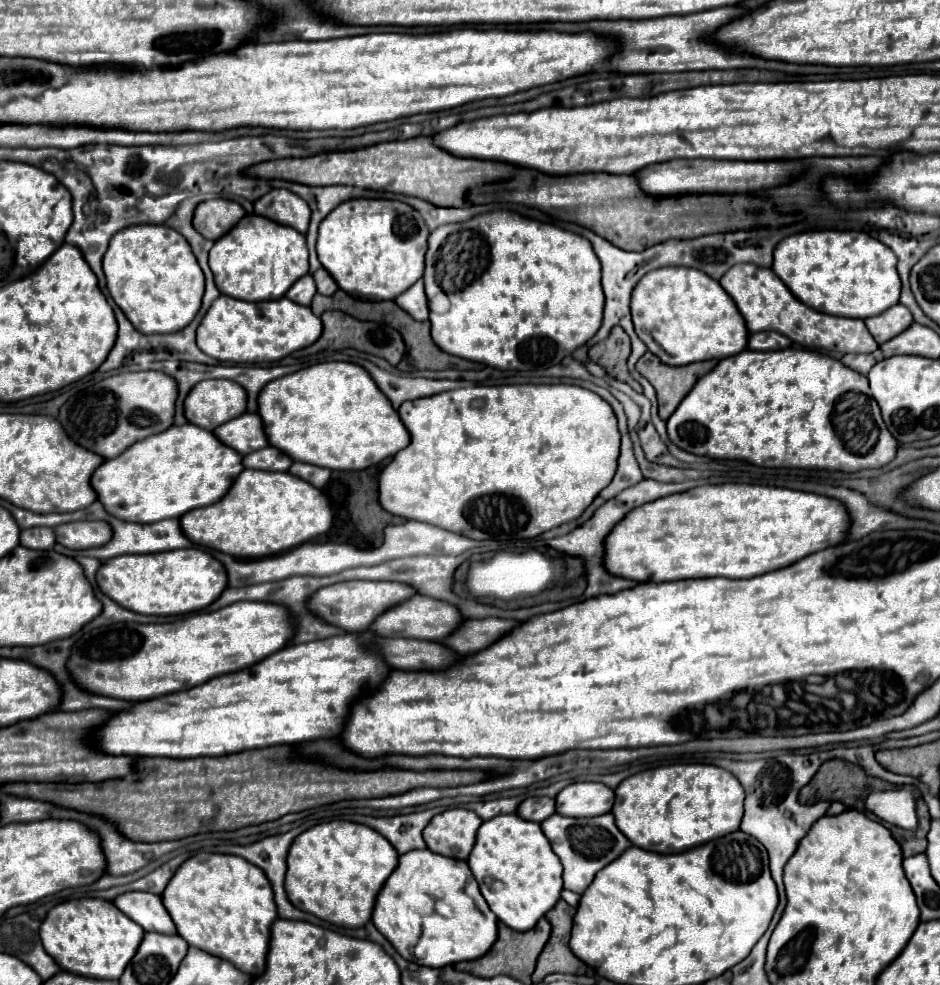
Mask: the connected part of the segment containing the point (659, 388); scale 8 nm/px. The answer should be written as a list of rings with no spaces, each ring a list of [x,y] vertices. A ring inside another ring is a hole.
[[[646,352],[636,370],[656,388],[658,404],[660,404],[660,418],[668,420],[668,416],[678,408],[682,398],[692,390],[692,386],[702,378],[706,372],[714,368],[716,360],[706,362],[692,362],[686,366],[668,366],[658,360],[652,352]]]

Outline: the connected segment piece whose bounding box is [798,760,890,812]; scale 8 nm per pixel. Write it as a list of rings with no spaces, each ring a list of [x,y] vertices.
[[[828,760],[820,766],[820,770],[816,772],[816,776],[800,790],[798,802],[800,804],[816,804],[820,800],[828,800],[828,802],[842,802],[848,808],[854,808],[858,812],[866,812],[864,808],[864,800],[868,798],[870,792],[876,790],[888,790],[890,782],[878,780],[878,778],[870,778],[864,774],[864,770],[856,764],[844,762],[844,760]]]

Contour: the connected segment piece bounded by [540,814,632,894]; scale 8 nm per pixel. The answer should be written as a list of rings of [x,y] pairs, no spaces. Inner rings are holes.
[[[552,814],[540,826],[564,866],[564,888],[576,894],[582,894],[598,870],[614,862],[626,848],[632,846],[630,840],[616,828],[612,814],[594,818],[566,818],[560,814]]]

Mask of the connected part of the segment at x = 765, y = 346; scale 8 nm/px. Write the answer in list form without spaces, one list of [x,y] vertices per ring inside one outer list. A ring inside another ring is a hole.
[[[756,332],[756,334],[750,334],[748,338],[750,350],[782,350],[782,348],[788,348],[790,344],[792,342],[778,332]]]

